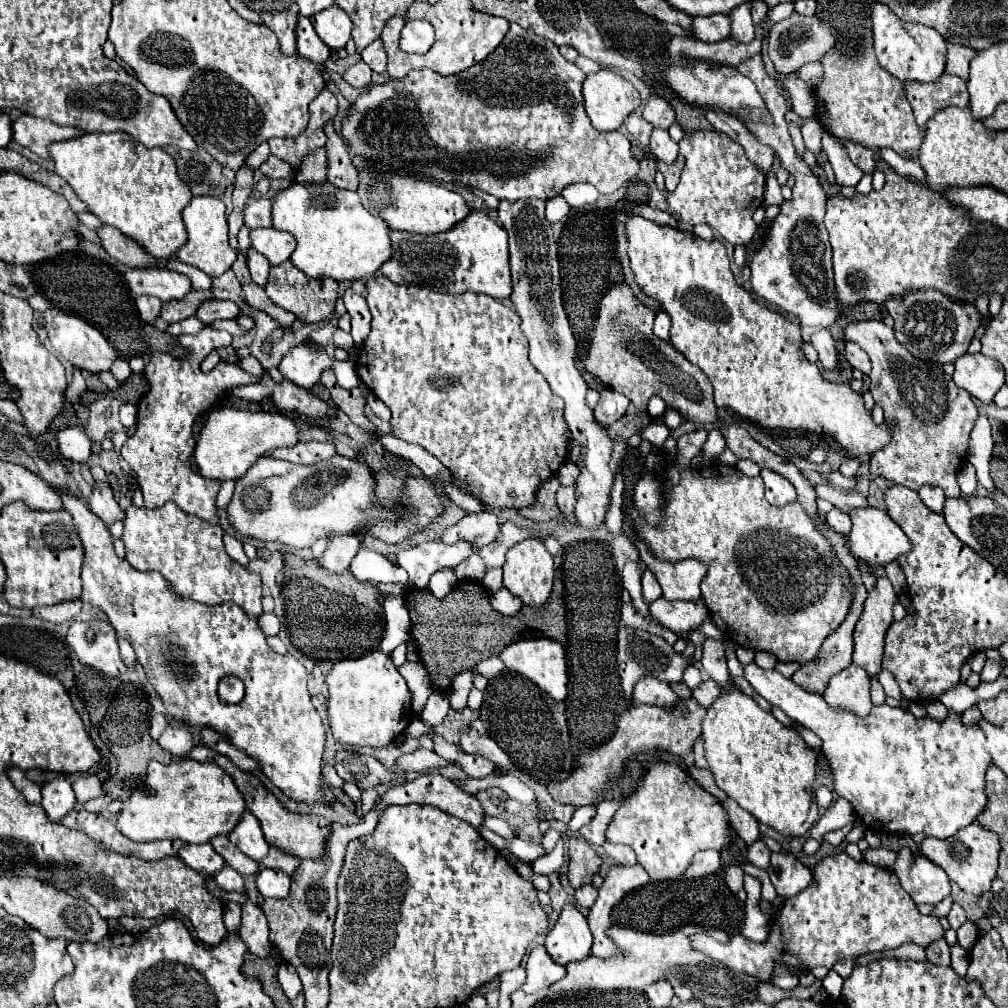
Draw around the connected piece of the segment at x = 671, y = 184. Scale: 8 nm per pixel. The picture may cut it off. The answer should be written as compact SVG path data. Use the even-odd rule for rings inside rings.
M678 155L678 159L674 163L670 163L670 165L668 163L658 163L658 169L666 177L666 189L668 191L674 191L676 185L678 185L678 181L680 181L680 173L684 169L684 157Z

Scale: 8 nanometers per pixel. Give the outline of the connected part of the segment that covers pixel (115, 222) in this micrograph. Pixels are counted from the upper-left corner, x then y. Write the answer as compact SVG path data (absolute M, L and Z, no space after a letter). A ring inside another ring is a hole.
M84 133L76 139L68 141L54 141L50 145L50 157L54 161L54 171L64 177L78 199L86 205L90 213L100 217L106 225L120 229L124 235L140 243L150 255L158 259L168 259L182 247L188 239L184 223L182 223L182 209L190 203L192 193L180 181L176 173L174 159L160 147L146 149L142 143L134 139L126 139L124 133Z

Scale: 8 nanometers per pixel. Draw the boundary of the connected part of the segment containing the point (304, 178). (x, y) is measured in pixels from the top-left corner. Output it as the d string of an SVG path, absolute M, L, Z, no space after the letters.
M326 147L314 149L314 153L306 155L300 169L296 171L298 183L324 183L326 181Z

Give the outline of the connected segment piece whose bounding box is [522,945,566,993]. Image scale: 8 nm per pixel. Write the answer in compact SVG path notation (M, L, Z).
M538 945L536 949L530 951L528 961L526 961L526 981L522 989L526 993L536 993L540 989L550 987L552 983L560 981L566 975L566 968L563 965L556 965L546 949Z

